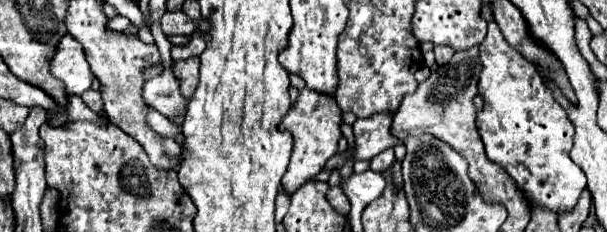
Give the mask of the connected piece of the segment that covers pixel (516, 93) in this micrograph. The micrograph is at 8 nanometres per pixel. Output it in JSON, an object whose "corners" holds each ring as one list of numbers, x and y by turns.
{"corners":[[495,21,489,23,487,37,479,51,483,63,479,91,485,99,485,107,477,115,477,125,487,157,513,177,529,201,545,205,555,213,573,209,587,181,581,167,569,159,573,123,565,109,555,101,553,93,549,93,549,87,541,81,533,63,521,57,521,53,501,37]]}

